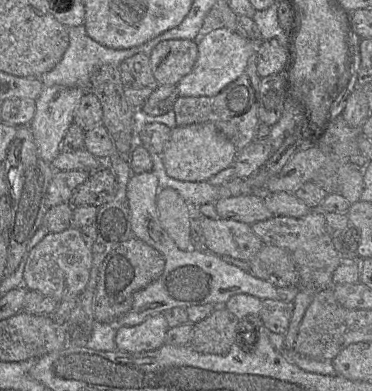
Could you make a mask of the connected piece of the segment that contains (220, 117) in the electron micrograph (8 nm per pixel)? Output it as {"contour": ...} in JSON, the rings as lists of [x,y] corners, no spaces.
{"contour":[[[256,52],[247,63],[243,73],[214,96],[182,97],[175,101],[176,125],[186,126],[198,123],[213,123],[216,128],[235,146],[238,152],[255,140],[255,128],[259,123],[258,93],[260,76],[257,73]]]}

